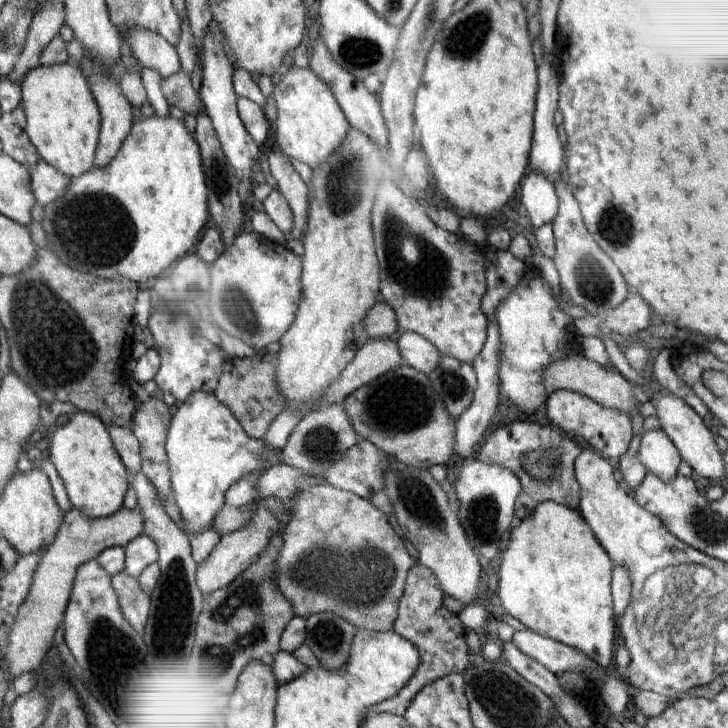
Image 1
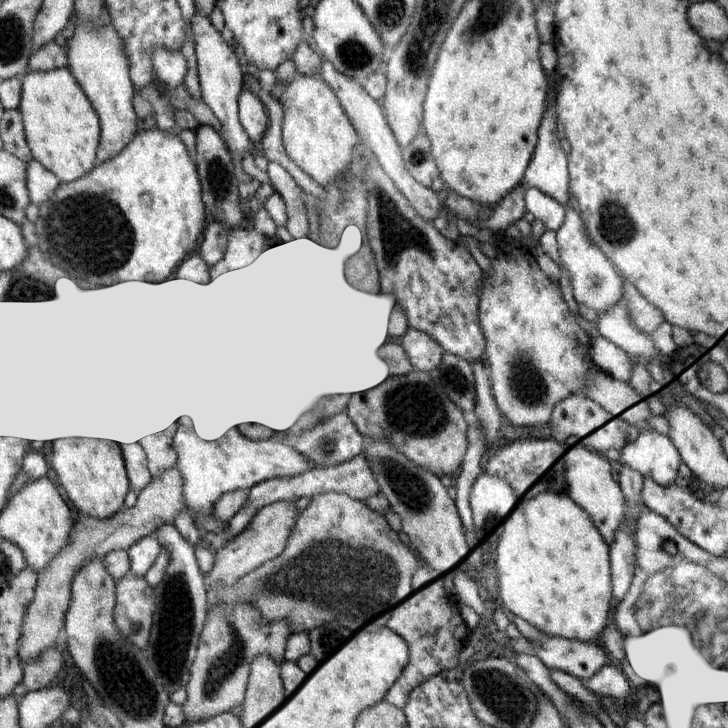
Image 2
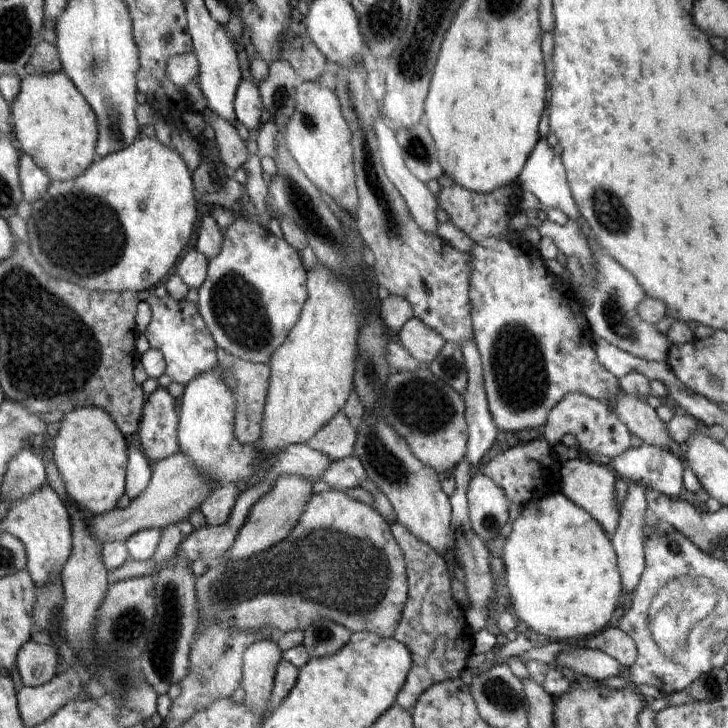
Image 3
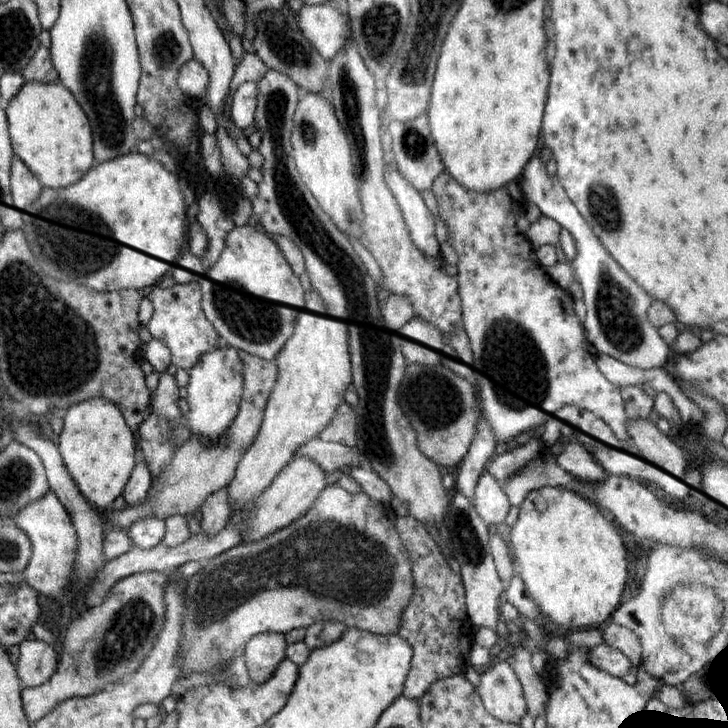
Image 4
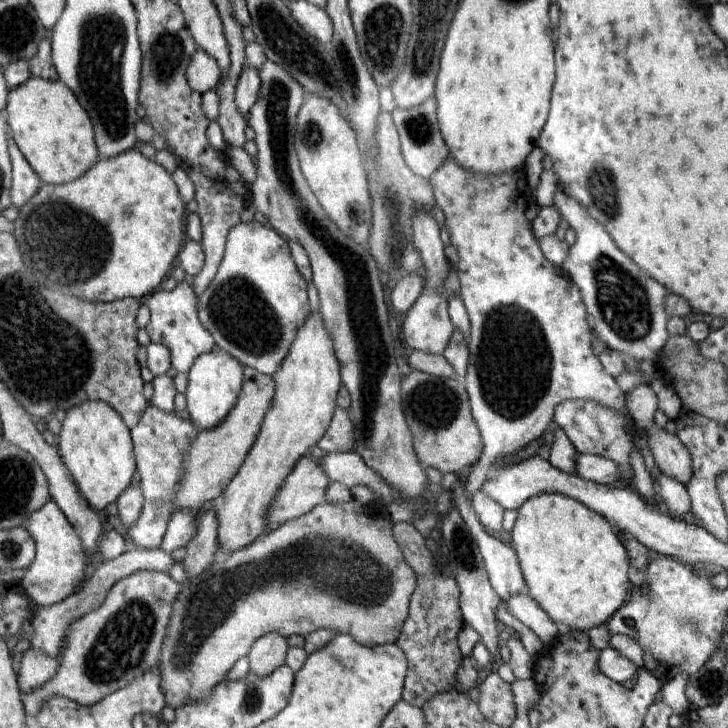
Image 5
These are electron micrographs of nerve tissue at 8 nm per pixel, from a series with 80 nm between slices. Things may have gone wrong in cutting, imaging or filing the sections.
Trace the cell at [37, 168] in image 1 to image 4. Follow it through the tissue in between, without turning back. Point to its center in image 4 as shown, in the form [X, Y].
[26, 188]

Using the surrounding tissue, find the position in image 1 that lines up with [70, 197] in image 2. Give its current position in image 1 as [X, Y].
[69, 195]

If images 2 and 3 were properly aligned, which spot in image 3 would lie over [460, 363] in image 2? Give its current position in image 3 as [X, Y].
[457, 359]

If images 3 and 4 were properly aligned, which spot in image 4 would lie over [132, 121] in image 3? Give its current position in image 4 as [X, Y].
[129, 127]

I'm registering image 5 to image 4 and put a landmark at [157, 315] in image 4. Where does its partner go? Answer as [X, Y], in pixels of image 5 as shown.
[154, 322]

